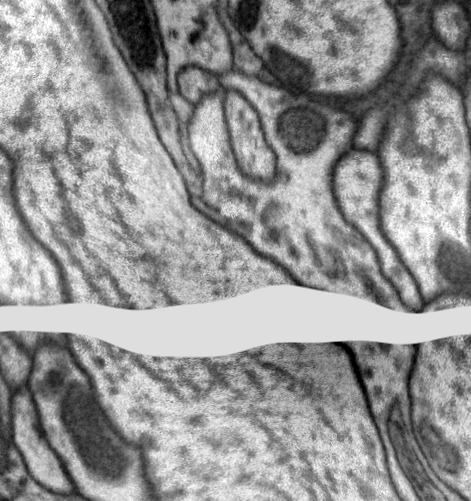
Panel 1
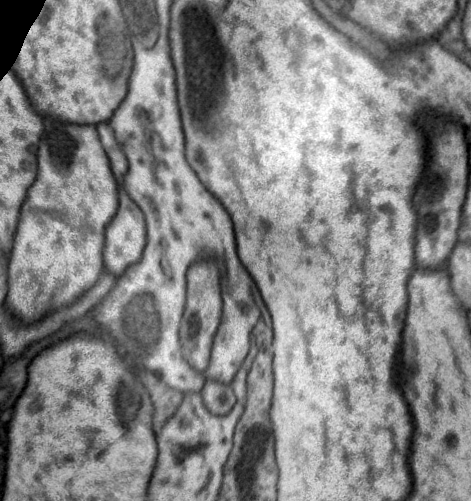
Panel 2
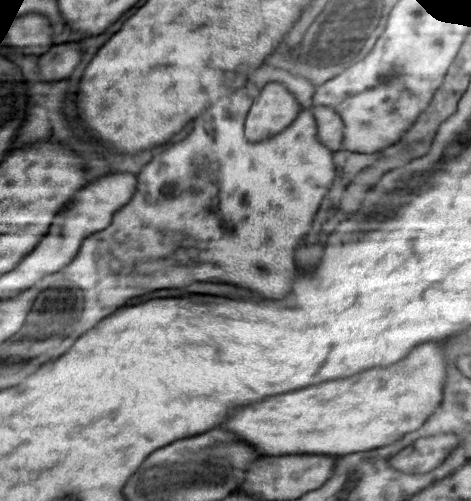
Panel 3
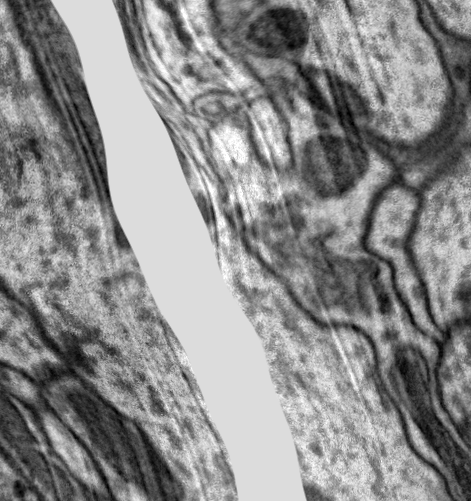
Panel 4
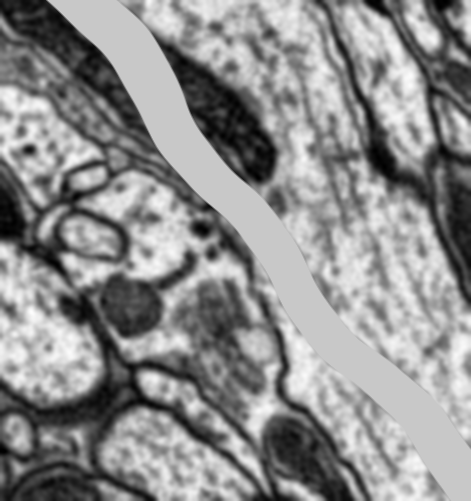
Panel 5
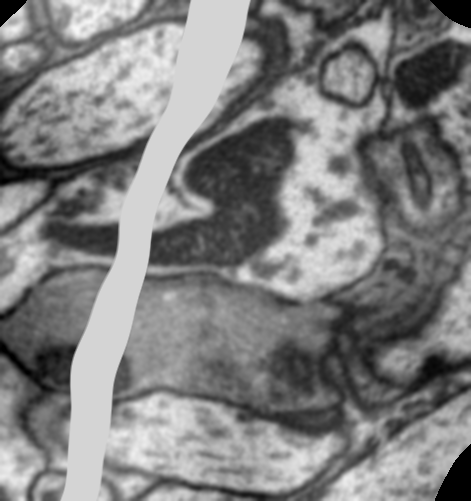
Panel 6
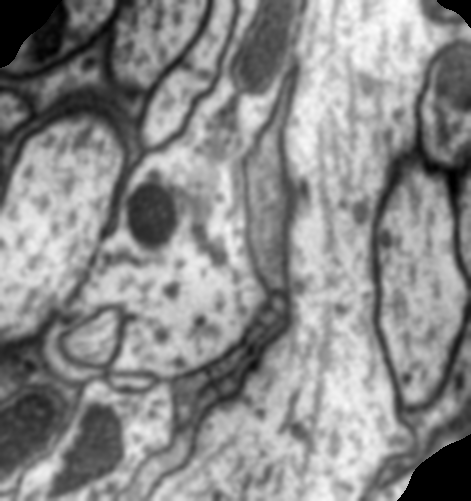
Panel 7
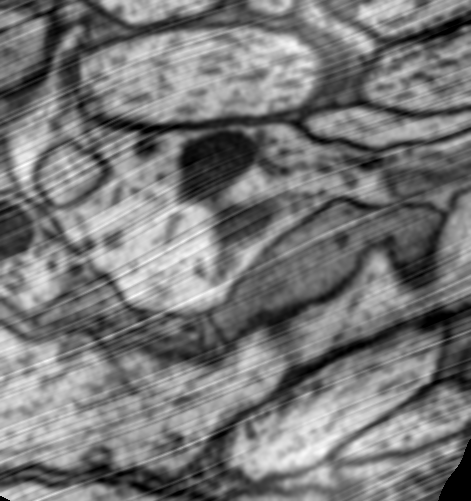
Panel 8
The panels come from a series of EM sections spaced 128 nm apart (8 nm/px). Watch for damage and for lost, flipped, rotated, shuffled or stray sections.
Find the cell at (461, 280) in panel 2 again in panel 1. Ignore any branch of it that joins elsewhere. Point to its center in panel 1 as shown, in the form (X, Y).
(18, 370)

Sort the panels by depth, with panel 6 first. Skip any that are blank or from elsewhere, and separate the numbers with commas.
6, 8, 7, 3, 5, 4, 1, 2

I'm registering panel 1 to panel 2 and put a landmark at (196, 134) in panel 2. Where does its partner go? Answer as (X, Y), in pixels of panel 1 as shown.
(332, 360)

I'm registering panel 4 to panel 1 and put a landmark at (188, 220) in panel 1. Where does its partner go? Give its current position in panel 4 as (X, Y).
(215, 212)

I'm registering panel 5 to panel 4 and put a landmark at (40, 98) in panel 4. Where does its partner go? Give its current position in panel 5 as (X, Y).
(173, 38)

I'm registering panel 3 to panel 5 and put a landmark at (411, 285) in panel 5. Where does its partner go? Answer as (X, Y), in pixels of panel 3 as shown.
(174, 394)

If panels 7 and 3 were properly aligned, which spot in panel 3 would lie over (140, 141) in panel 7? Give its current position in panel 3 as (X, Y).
(108, 186)

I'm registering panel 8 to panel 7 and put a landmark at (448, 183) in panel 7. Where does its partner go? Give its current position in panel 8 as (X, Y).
(403, 399)

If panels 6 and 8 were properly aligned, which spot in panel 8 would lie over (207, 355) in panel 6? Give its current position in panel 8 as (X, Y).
(334, 317)

